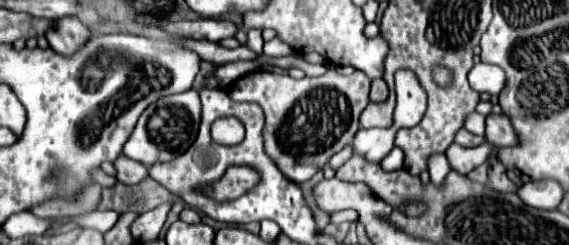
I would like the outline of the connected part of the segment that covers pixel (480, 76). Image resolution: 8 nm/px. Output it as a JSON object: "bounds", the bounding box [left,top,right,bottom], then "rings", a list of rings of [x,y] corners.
{"bounds":[468,64,504,94],"rings":[[[474,64],[474,68],[468,72],[468,82],[474,90],[478,92],[488,92],[488,94],[500,94],[504,88],[504,70],[494,64]]]}

